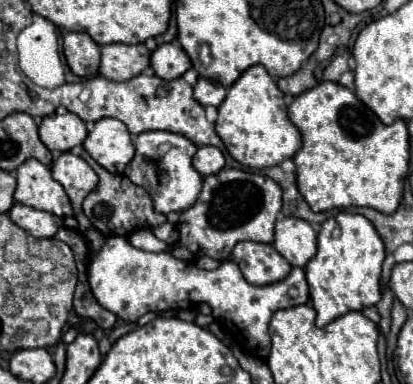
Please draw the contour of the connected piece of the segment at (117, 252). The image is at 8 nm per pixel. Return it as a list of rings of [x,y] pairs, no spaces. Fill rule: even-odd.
[[[108,237],[100,253],[88,269],[88,283],[96,301],[118,315],[122,321],[134,323],[144,313],[166,309],[192,309],[198,303],[208,303],[216,321],[232,333],[234,341],[250,355],[266,361],[270,353],[268,323],[274,311],[308,303],[308,283],[304,269],[294,267],[286,279],[270,285],[252,285],[232,259],[222,261],[214,271],[198,269],[190,261],[180,261],[170,253],[148,253],[130,245],[124,237]]]

